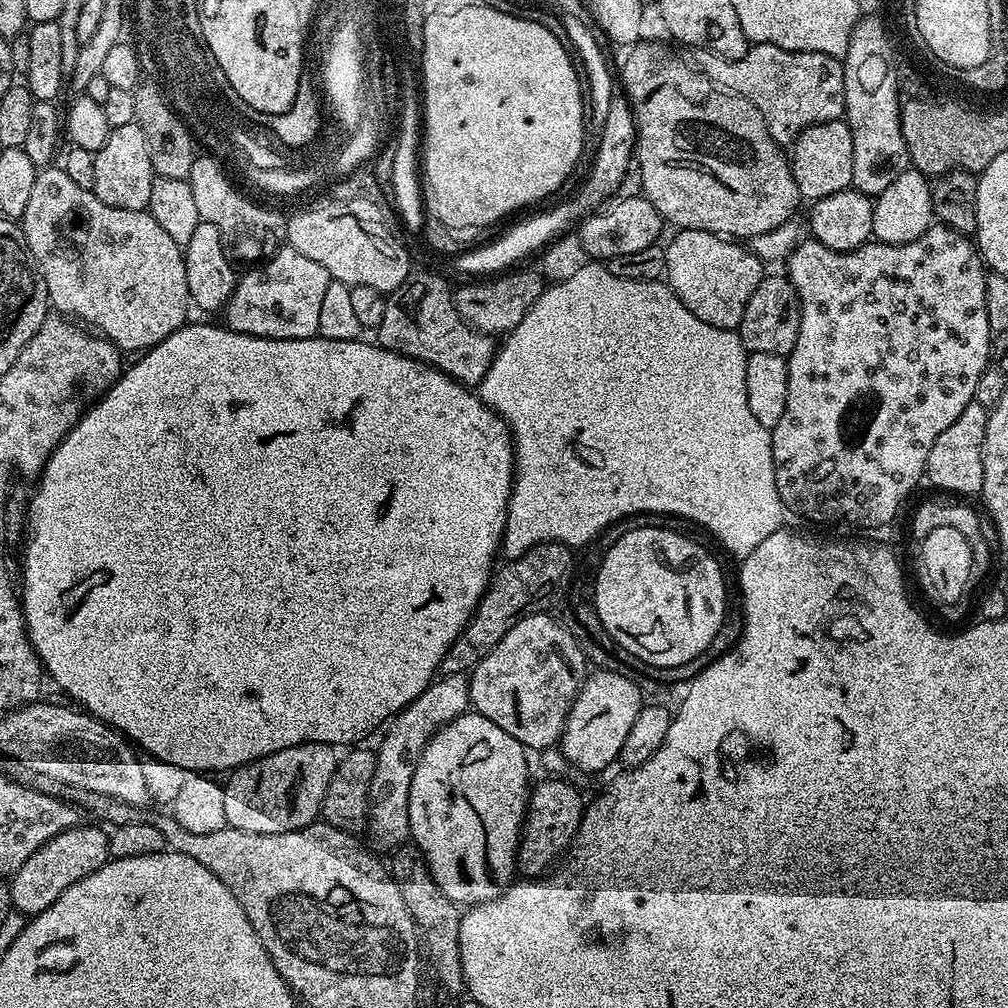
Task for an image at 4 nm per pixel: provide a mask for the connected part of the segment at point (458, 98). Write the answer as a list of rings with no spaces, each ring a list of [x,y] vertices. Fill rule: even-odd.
[[[470,2],[468,12],[454,18],[429,20],[428,46],[426,48],[426,102],[422,106],[422,162],[428,167],[428,180],[432,180],[432,199],[438,208],[458,222],[482,222],[492,226],[495,220],[532,204],[544,200],[564,184],[572,167],[583,157],[583,132],[586,106],[582,102],[580,88],[572,88],[576,71],[571,64],[564,68],[564,60],[570,55],[565,47],[556,52],[556,44],[548,44],[551,29],[547,23],[524,21],[511,11],[499,12],[496,8],[482,8],[477,2]]]

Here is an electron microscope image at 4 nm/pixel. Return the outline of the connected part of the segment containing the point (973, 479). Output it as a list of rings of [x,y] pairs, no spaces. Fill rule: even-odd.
[[[975,402],[966,406],[934,442],[928,455],[926,480],[936,488],[945,488],[948,492],[961,492],[961,497],[976,496],[982,486],[984,477],[984,439],[989,409]]]

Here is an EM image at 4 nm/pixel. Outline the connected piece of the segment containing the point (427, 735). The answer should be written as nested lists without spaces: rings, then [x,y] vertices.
[[[454,672],[433,679],[427,690],[418,694],[399,714],[393,716],[383,729],[380,748],[375,749],[376,765],[370,793],[370,813],[366,832],[380,848],[395,849],[409,839],[410,833],[410,782],[414,758],[424,753],[432,735],[449,724],[455,716],[461,716],[470,708],[470,680],[464,672]]]

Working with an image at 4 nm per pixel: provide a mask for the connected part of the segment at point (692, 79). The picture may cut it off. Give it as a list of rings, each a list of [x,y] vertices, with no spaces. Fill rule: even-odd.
[[[640,42],[631,49],[632,52],[628,56],[628,61],[624,64],[624,88],[629,101],[630,107],[636,118],[636,146],[634,149],[634,160],[638,165],[640,163],[640,184],[643,196],[649,200],[654,206],[654,210],[658,210],[658,214],[663,216],[669,225],[677,224],[677,229],[683,230],[693,228],[694,230],[702,230],[703,232],[713,232],[716,236],[725,238],[751,238],[758,234],[766,234],[766,230],[774,230],[774,226],[782,226],[788,220],[793,219],[797,214],[796,207],[802,204],[802,197],[798,190],[798,182],[794,182],[794,174],[789,157],[786,155],[785,149],[770,134],[770,130],[766,126],[766,118],[762,118],[762,114],[758,110],[758,106],[754,106],[754,102],[750,102],[746,98],[735,95],[715,84],[700,71],[699,68],[688,64],[660,64],[660,60],[656,56],[660,56],[664,52],[664,48],[660,44],[644,44]]]

